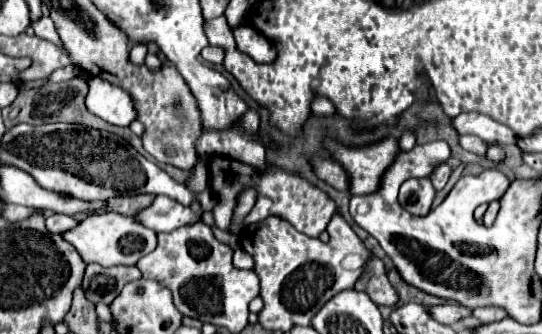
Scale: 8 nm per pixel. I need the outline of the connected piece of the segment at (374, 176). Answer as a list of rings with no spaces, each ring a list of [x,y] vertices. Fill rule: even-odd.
[[[392,136],[366,148],[346,148],[334,142],[328,142],[328,148],[332,156],[348,170],[350,192],[356,196],[376,194],[380,190],[384,172],[404,152],[398,140]]]

